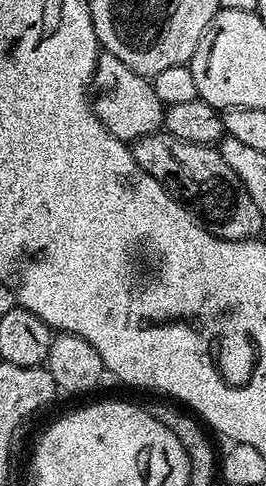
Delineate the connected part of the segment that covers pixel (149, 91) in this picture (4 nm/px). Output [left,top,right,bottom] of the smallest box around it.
[93,51,165,142]

